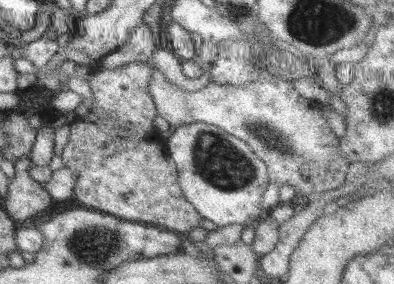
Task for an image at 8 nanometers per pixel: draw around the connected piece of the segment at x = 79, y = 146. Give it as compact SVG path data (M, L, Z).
M150 59L94 72L89 80L92 90L92 100L88 102L90 113L84 119L77 115L69 123L69 141L64 146L61 157L64 167L72 169L78 177L73 193L76 199L84 204L84 208L91 208L120 219L152 224L186 236L187 232L201 227L203 218L185 199L179 187L176 164L169 156L164 139L157 130L153 130L158 110L148 92L148 83L152 79L155 66L155 62Z

